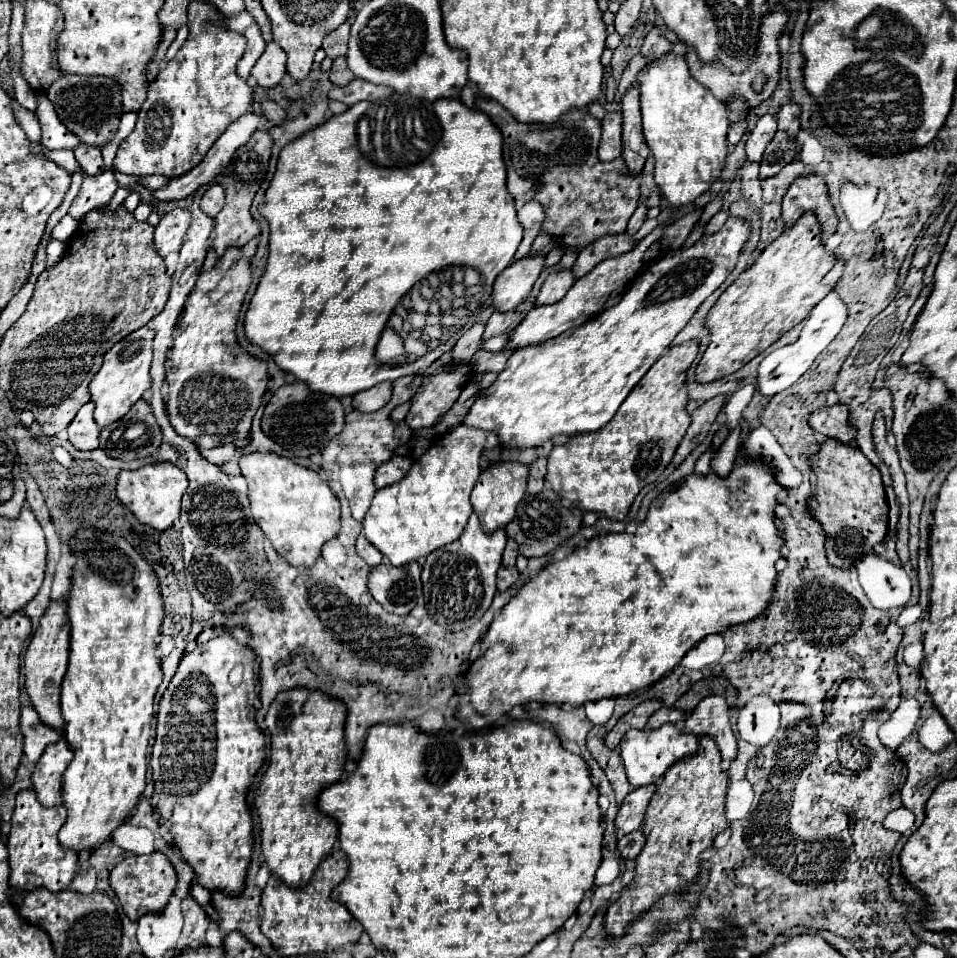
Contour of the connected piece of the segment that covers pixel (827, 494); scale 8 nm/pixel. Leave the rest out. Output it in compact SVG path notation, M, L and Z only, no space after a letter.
M826 439L812 455L812 471L816 475L814 503L808 501L810 515L826 533L826 553L834 567L850 569L858 557L870 553L876 543L882 543L888 529L888 503L880 471L852 445Z

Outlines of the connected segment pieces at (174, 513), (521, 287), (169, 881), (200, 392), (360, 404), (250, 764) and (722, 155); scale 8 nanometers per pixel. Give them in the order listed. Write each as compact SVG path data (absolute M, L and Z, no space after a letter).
M172 463L146 465L138 471L122 471L118 475L116 497L142 525L150 525L156 531L166 531L180 515L180 499L188 487L186 473Z
M526 255L514 263L510 263L494 281L494 309L498 311L510 311L516 309L520 303L524 303L532 291L532 285L536 283L538 275L544 269L544 255Z
M158 851L150 855L132 855L122 859L110 873L110 887L122 903L124 913L136 921L146 913L160 913L176 889L176 871L172 863Z
M228 247L222 257L218 257L216 265L198 275L198 281L192 293L186 299L182 319L174 331L174 343L168 355L170 369L166 373L168 383L168 401L166 411L172 427L186 439L194 441L198 449L212 449L226 443L236 443L236 439L248 439L252 415L262 403L262 395L266 393L268 367L262 359L246 353L236 341L236 319L244 301L244 295L250 287L250 261L242 255L240 247Z
M378 383L370 389L364 389L362 393L356 393L352 397L352 407L364 413L372 413L378 407L384 407L390 401L390 395L392 395L392 383Z
M224 631L216 639L198 645L192 653L186 653L166 693L160 699L156 749L164 751L160 751L160 755L158 751L154 751L154 757L150 761L154 771L154 789L160 797L158 809L162 823L172 835L174 847L194 869L194 875L204 889L222 891L232 897L242 893L252 859L254 823L246 799L254 775L266 759L266 741L254 721L254 701L258 699L254 657L254 651L240 645L230 635L230 631Z
M666 53L650 61L638 75L642 131L654 155L654 181L672 207L698 199L722 173L726 161L726 131L730 127L726 105L688 71L684 57Z

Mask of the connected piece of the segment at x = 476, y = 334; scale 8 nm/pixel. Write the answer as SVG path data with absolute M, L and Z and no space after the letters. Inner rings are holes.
M476 321L460 339L458 343L454 345L454 349L450 351L452 353L452 359L456 365L466 365L470 363L472 355L478 351L480 347L480 341L482 341L482 333L484 333L484 321Z

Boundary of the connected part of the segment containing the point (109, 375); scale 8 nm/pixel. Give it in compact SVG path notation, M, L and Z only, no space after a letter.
M140 327L126 335L122 341L118 341L106 355L100 371L94 375L90 381L90 395L92 401L96 403L94 411L94 421L98 427L106 427L122 419L130 407L142 397L146 389L150 389L152 379L150 379L150 363L152 363L152 339L154 331L150 327Z

